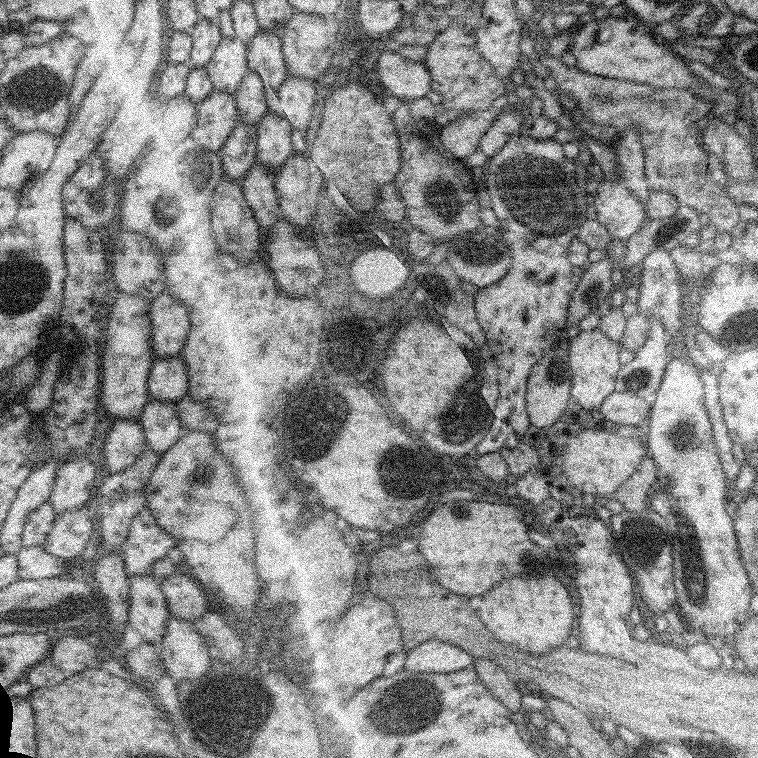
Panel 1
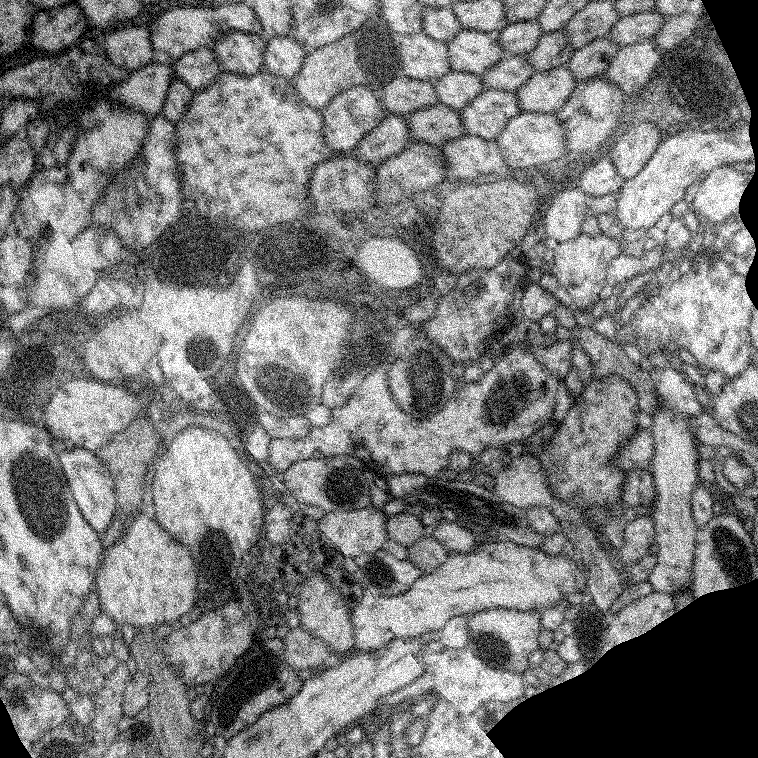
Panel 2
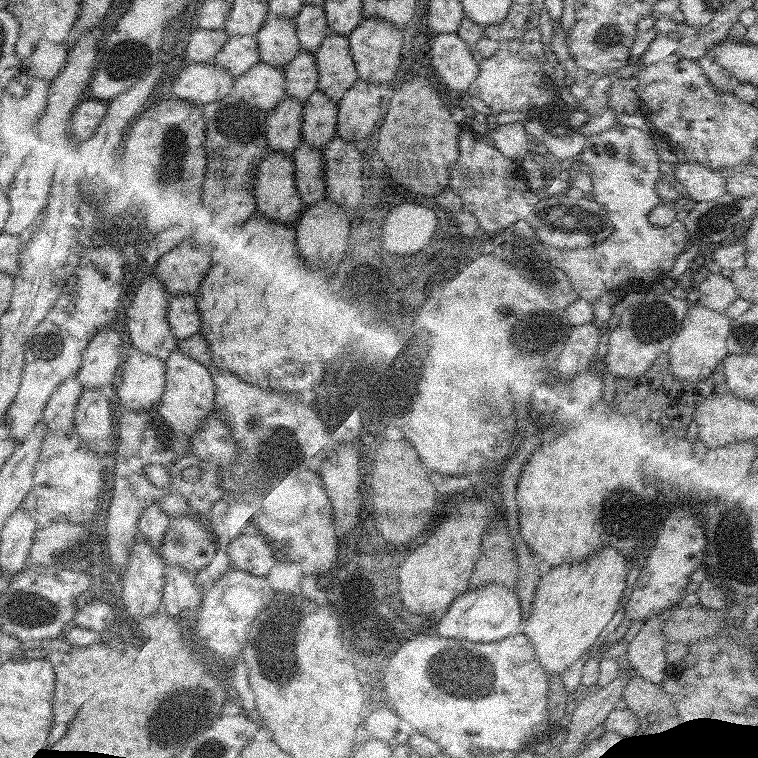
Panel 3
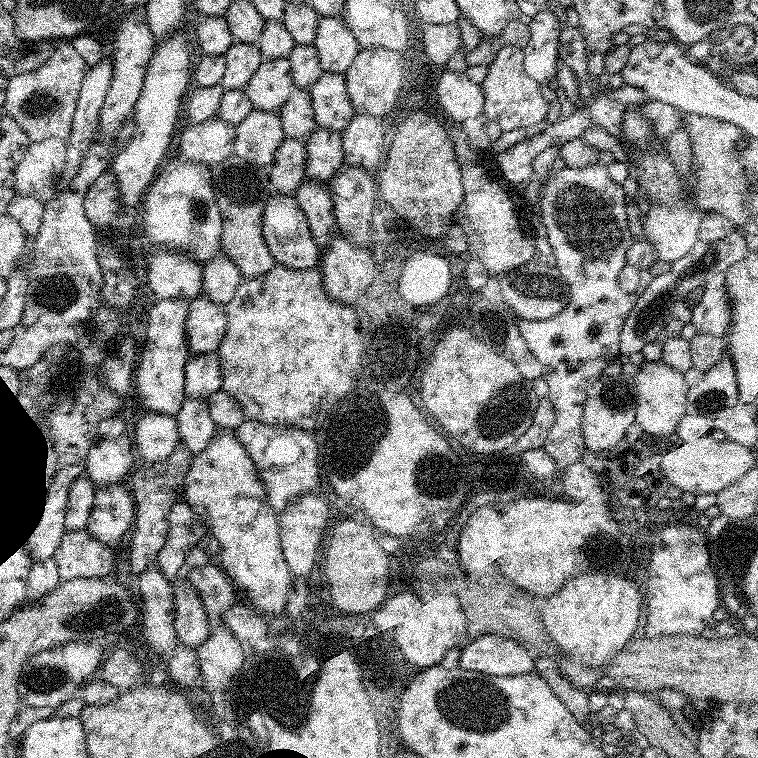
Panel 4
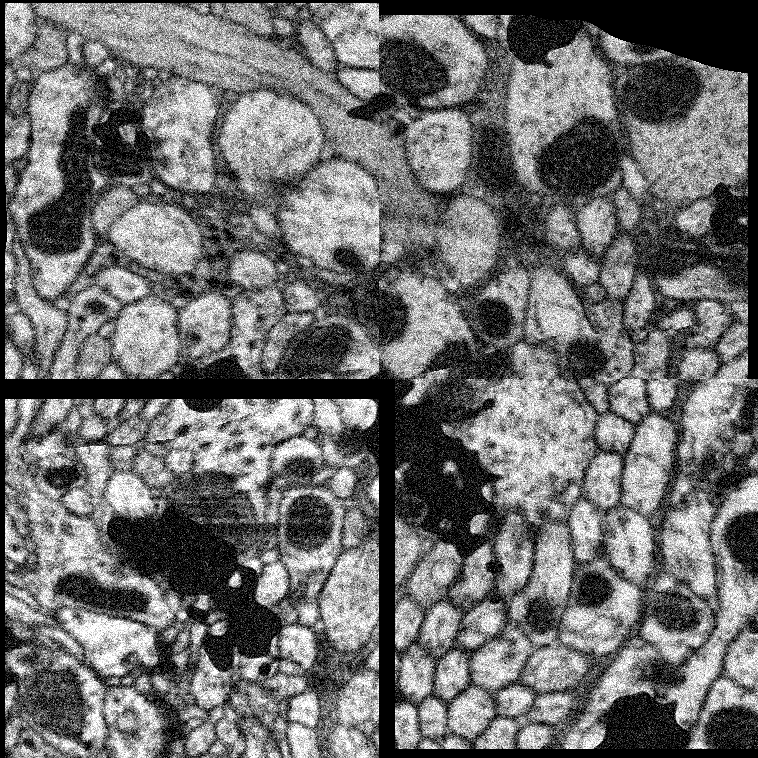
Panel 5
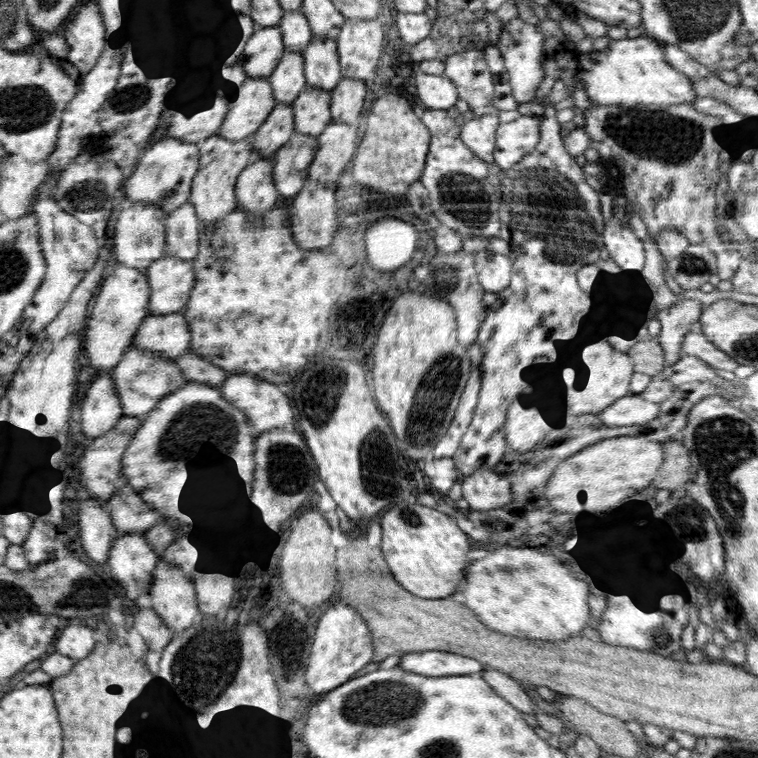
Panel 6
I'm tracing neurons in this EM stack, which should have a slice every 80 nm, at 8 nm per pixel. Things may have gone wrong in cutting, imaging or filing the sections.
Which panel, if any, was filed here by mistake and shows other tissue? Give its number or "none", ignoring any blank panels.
none

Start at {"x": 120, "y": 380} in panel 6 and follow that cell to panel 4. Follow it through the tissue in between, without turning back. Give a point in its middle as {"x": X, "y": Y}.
{"x": 196, "y": 428}

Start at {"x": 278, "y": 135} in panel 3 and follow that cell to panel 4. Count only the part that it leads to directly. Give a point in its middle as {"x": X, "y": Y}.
{"x": 289, "y": 168}

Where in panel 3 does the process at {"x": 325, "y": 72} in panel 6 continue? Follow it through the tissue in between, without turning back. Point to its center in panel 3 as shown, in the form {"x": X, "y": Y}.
{"x": 339, "y": 73}

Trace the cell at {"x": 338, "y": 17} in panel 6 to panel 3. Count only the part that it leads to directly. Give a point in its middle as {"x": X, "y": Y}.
{"x": 344, "y": 6}

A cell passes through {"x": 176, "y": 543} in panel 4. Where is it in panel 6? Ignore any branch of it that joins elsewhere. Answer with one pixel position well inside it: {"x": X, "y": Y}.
{"x": 133, "y": 517}

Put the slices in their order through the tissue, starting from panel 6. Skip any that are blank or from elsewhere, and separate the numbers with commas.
6, 5, 1, 4, 2, 3

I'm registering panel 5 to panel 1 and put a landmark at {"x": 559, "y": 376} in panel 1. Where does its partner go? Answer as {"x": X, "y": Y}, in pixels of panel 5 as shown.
{"x": 191, "y": 332}

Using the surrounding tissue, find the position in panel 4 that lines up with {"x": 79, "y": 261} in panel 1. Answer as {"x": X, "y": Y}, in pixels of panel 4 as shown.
{"x": 114, "y": 269}

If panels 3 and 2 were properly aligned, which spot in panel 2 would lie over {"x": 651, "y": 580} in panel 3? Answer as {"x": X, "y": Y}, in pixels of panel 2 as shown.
{"x": 186, "y": 642}

